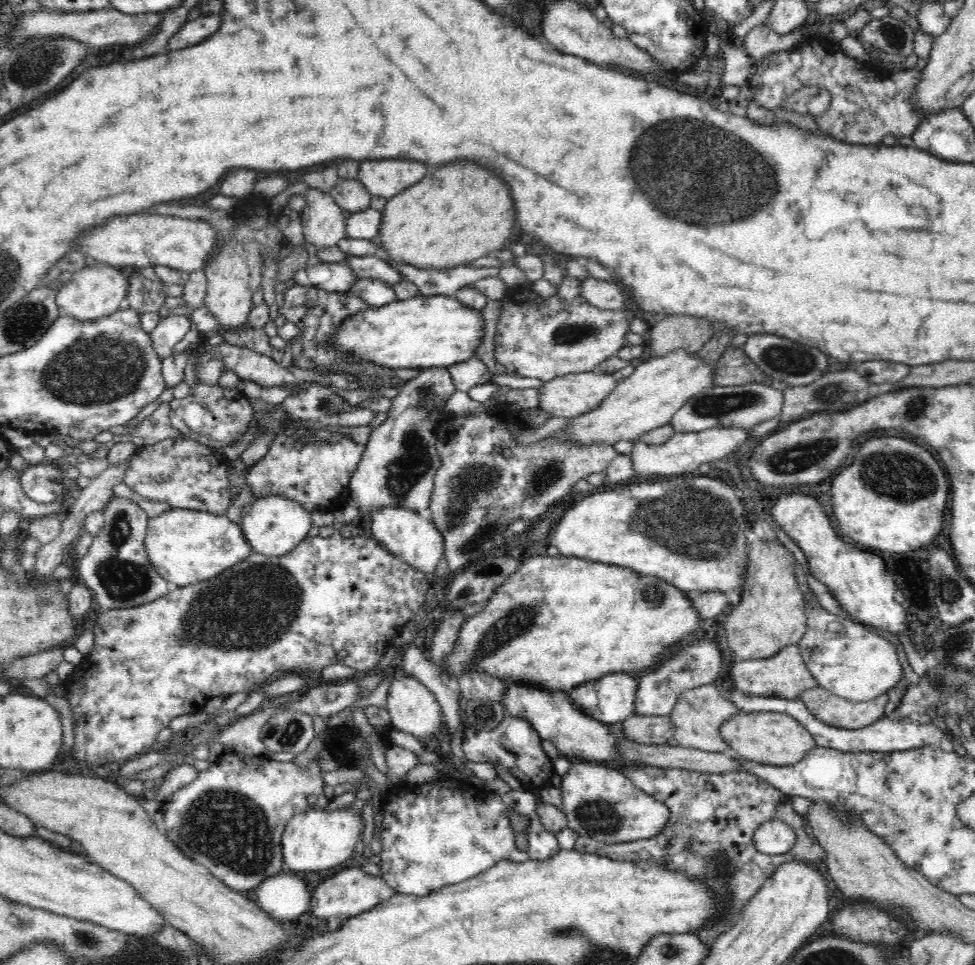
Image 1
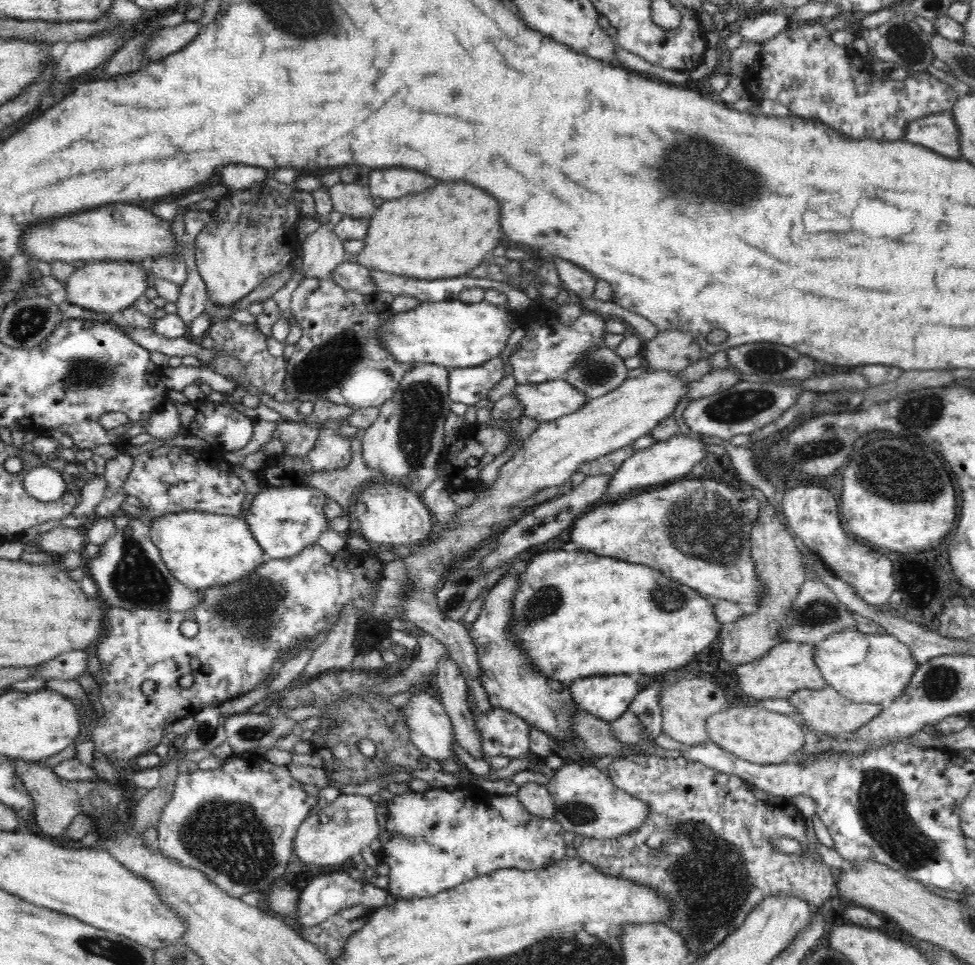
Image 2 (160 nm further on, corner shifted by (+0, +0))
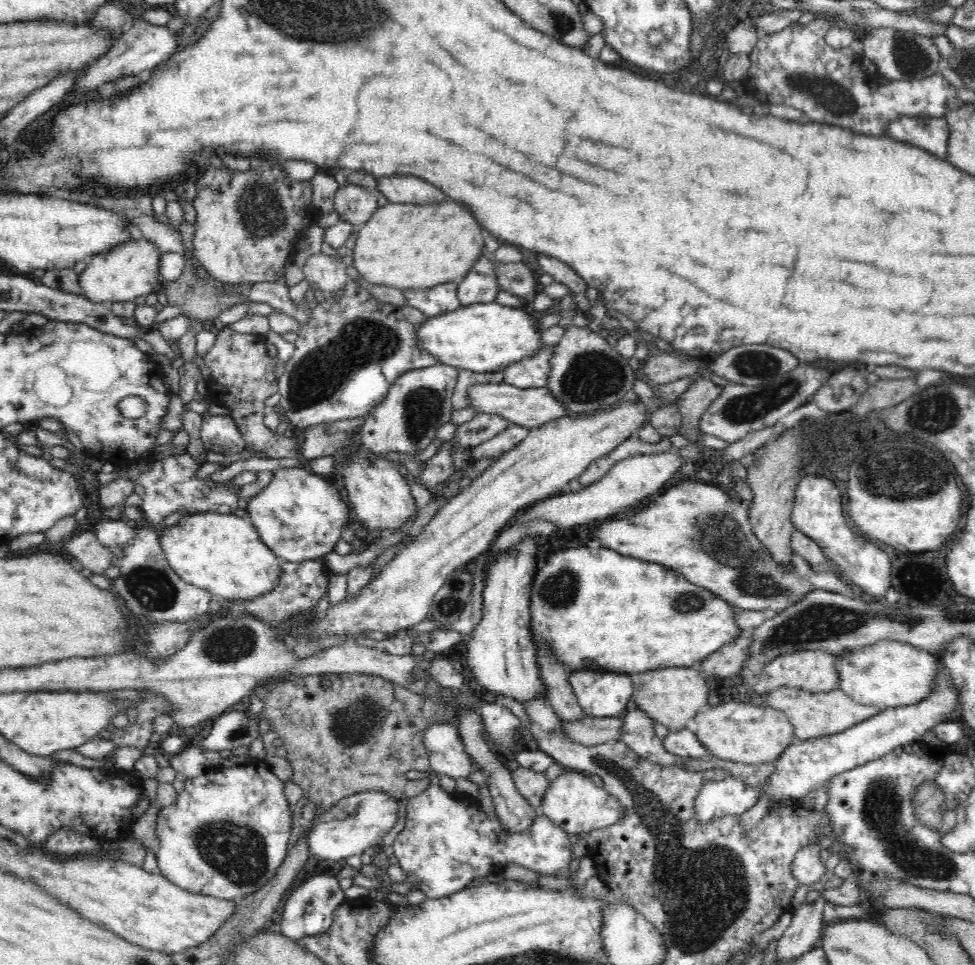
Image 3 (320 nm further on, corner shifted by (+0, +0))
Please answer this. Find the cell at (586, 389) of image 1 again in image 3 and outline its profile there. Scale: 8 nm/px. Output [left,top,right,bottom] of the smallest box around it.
[468,383,566,430]

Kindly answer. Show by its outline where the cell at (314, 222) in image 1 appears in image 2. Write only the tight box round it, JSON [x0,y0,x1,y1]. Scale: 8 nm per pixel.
[300,218,348,279]

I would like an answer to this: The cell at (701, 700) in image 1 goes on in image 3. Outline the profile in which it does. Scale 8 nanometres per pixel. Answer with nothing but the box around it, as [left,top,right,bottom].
[633,667,709,731]

